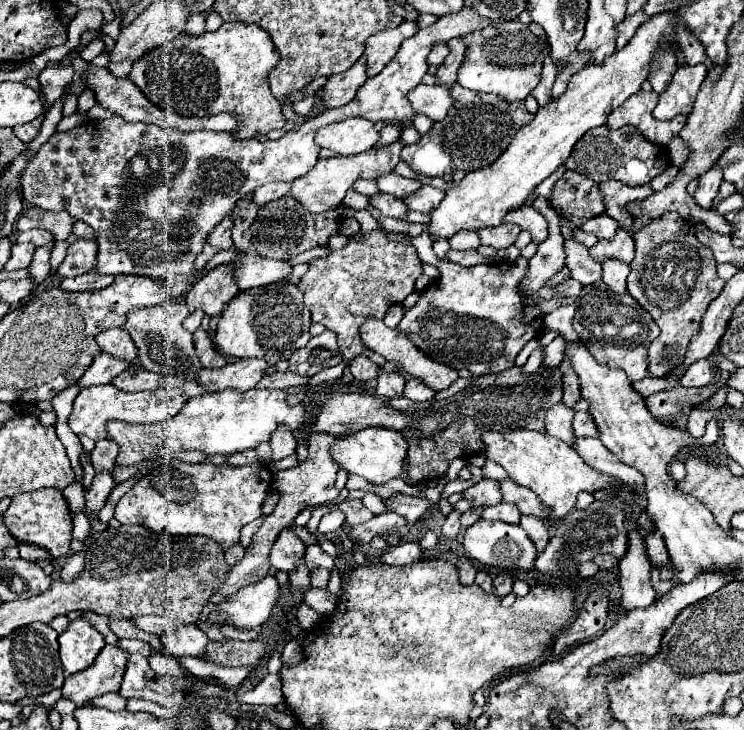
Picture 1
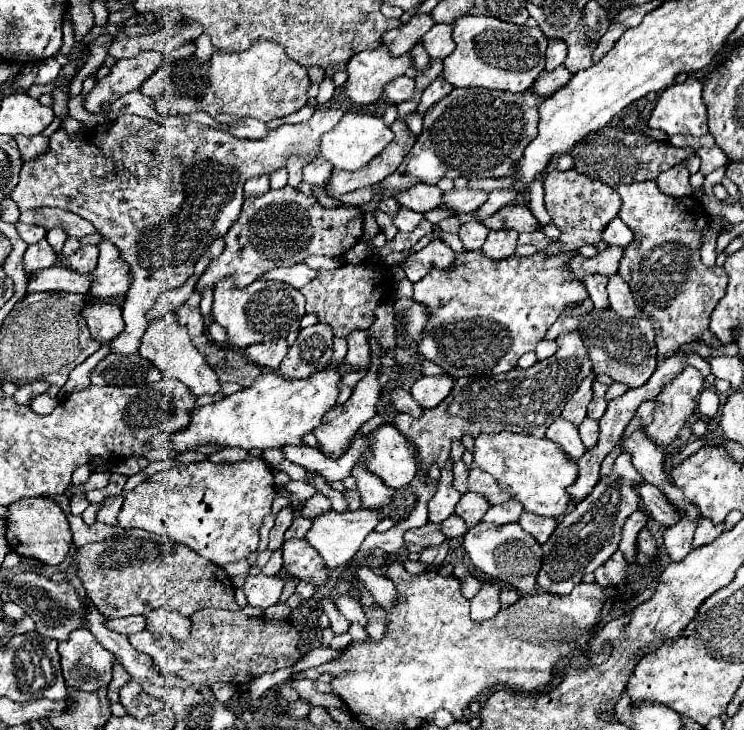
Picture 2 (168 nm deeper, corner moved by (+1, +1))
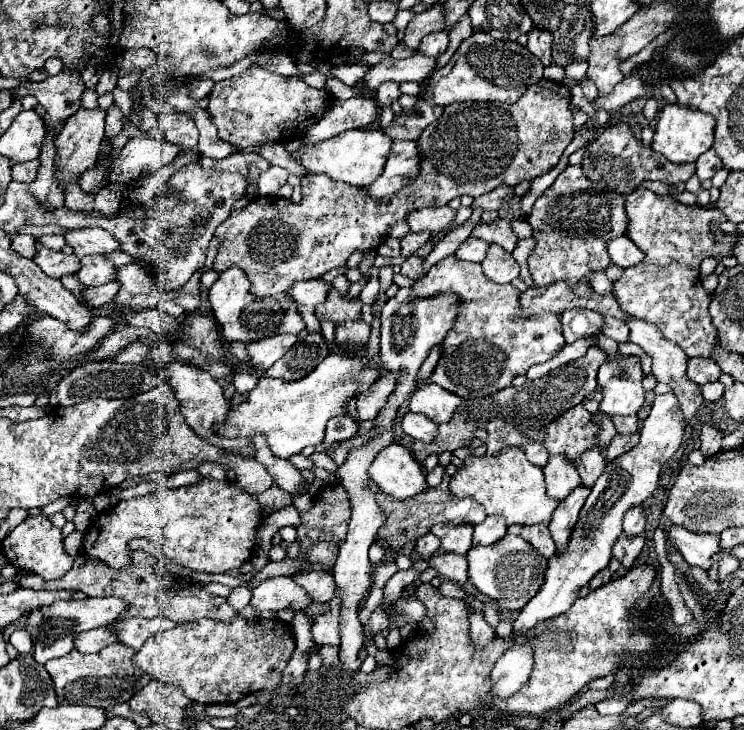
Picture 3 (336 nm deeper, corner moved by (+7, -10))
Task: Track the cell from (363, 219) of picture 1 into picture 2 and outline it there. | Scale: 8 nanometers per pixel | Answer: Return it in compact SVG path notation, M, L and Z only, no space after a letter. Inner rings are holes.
M464 251L456 253L456 259L462 259L462 263L452 265L456 269L434 269L428 273L428 277L422 277L418 283L414 283L414 299L424 303L430 311L428 329L418 345L418 353L424 359L440 365L454 379L472 375L500 375L512 371L518 359L524 353L534 351L536 343L546 337L546 331L564 311L564 307L582 303L588 297L588 291L582 283L568 281L568 269L564 269L564 265L572 259L568 255L546 259L542 253L536 253L532 257L488 261L482 251Z

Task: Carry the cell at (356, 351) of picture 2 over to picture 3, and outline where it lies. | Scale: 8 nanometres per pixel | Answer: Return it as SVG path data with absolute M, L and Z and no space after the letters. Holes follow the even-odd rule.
M346 320L336 328L336 344L350 354L354 354L360 346L364 346L368 342L368 336L370 336L370 326L364 320L358 322Z

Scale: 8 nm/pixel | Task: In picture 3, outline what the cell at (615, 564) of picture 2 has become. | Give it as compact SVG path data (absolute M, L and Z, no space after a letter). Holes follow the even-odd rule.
M610 560L610 564L602 570L602 572L598 572L598 576L594 576L592 580L590 580L590 588L600 588L600 586L604 586L604 584L608 584L608 582L612 582L612 580L618 580L618 578L622 578L622 576L626 576L626 568L618 562L618 560Z

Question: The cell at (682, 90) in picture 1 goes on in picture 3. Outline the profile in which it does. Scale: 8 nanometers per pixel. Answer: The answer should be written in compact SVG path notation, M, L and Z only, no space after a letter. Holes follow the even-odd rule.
M666 104L658 112L652 150L660 152L674 164L696 162L698 156L712 146L712 142L714 142L714 118L710 114L704 114L704 112L698 112L696 108L680 106L680 104Z

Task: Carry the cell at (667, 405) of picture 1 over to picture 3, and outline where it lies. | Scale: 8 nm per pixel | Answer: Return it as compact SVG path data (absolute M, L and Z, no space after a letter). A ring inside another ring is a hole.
M638 432L630 434L630 436L616 434L616 436L612 438L612 444L608 446L608 450L604 452L604 456L606 456L606 460L614 460L614 458L618 458L620 454L628 452L628 450L630 450L632 446L636 446L636 444L638 444Z

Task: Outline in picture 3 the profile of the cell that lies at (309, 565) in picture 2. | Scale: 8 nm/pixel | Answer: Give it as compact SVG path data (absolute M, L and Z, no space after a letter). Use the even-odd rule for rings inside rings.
M316 570L298 572L298 574L292 576L292 580L298 586L302 586L314 602L330 602L332 596L334 596L334 590L336 590L334 578L326 572L316 572Z

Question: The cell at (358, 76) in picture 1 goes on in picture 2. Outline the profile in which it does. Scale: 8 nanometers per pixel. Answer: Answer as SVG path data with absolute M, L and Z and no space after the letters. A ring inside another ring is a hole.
M386 47L356 53L346 65L350 75L346 81L346 93L358 105L374 103L380 99L386 83L404 75L410 67L410 55L394 57Z

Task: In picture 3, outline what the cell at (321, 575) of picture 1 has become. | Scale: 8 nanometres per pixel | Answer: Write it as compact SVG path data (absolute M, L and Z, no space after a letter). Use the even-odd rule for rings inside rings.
M322 646L320 654L324 658L324 666L334 666L338 662L338 646Z

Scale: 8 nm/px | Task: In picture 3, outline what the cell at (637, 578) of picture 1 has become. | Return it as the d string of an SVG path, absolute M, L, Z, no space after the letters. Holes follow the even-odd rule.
M634 506L624 514L624 534L626 536L642 534L644 524L646 524L646 518L644 518L644 512L642 512L640 506Z

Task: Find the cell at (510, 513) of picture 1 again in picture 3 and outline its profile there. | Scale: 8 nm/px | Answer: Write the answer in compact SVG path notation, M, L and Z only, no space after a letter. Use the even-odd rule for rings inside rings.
M488 516L484 522L474 526L474 544L490 546L506 536L506 518L504 516Z

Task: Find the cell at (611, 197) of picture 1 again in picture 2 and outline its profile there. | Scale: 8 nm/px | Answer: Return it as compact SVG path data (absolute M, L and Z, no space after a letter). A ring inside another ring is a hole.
M644 181L644 183L632 183L632 185L616 185L614 187L622 197L622 209L618 217L632 229L636 241L624 249L624 255L620 259L618 273L620 277L630 285L632 295L636 297L636 303L644 313L652 313L660 321L660 327L664 329L664 337L656 337L656 347L660 355L672 353L678 347L692 343L692 341L704 341L708 347L720 347L722 343L718 337L708 329L710 313L718 305L718 301L726 293L728 275L722 267L706 267L700 261L700 247L702 247L702 233L708 227L708 215L696 197L670 197L664 195L656 181Z

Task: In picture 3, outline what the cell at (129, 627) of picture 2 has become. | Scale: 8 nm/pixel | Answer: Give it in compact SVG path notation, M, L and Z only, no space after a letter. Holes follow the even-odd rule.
M110 626L82 632L82 634L76 636L76 640L74 640L74 648L80 650L80 652L98 652L98 650L102 650L102 648L118 642L116 636L112 636L112 634L114 634L114 632L110 632Z

